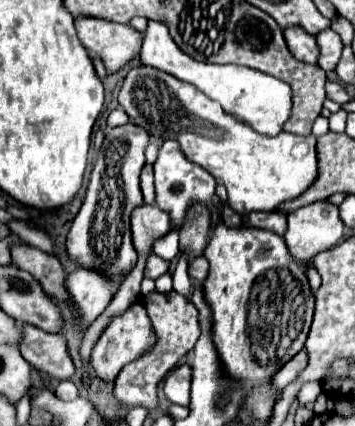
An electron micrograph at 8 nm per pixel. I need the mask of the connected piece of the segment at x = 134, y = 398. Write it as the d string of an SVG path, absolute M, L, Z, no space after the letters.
M154 290L154 292L144 296L144 308L146 308L146 312L150 316L156 342L138 360L134 360L134 362L130 362L128 366L122 368L122 372L116 378L114 396L120 402L126 402L128 406L142 404L148 410L154 410L156 408L158 382L176 366L176 362L184 354L188 354L194 348L194 344L196 344L196 340L200 336L200 328L198 328L198 308L194 308L194 304L186 296L182 296L178 292L162 294L162 292Z

